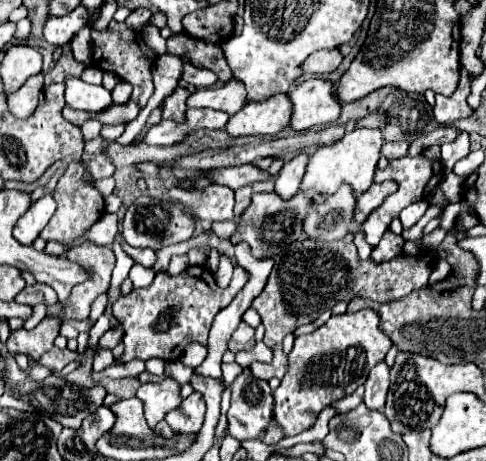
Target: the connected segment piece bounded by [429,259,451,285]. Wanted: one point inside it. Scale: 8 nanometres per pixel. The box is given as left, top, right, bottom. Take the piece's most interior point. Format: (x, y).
(442, 269)

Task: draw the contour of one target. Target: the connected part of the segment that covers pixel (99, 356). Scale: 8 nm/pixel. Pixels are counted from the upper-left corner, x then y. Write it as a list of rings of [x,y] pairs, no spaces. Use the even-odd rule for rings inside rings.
[[[98,349],[96,351],[96,357],[94,357],[94,371],[102,371],[106,369],[108,365],[114,363],[114,355],[110,349]]]

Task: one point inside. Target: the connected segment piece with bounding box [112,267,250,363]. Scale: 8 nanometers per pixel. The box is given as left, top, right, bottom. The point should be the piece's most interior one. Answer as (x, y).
(160, 320)

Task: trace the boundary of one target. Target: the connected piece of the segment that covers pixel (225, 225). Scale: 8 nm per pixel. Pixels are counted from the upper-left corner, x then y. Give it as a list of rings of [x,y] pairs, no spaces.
[[[232,220],[213,222],[211,230],[222,240],[229,240],[236,231],[236,223]]]

